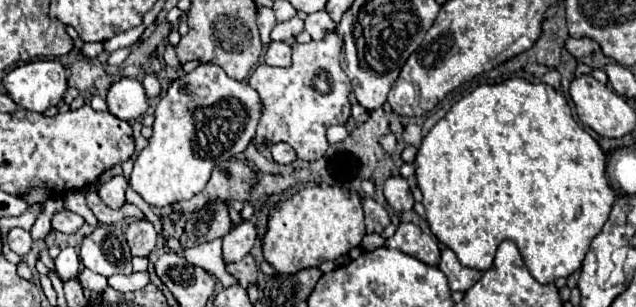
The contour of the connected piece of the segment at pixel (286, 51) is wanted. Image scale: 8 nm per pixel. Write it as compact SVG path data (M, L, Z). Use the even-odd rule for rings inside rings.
M271 42L267 46L265 62L269 66L281 66L281 68L291 66L291 46L287 42Z

